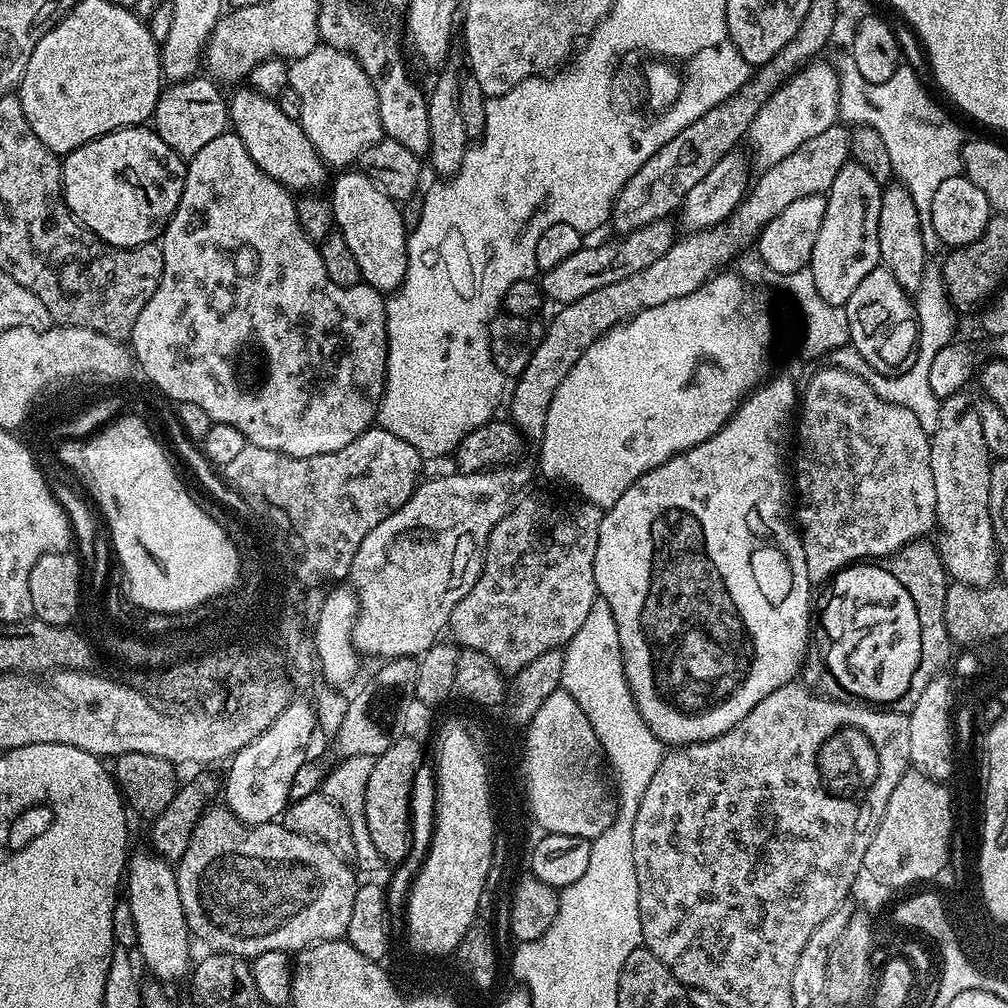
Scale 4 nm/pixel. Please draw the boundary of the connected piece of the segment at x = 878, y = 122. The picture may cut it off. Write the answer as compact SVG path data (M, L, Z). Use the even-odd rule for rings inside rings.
M851 54L834 60L834 67L840 79L839 119L852 126L865 124L882 134L895 179L903 184L910 198L914 198L914 206L920 211L918 222L922 230L922 246L926 246L929 254L936 254L942 245L932 221L934 194L938 194L938 186L942 186L946 178L961 175L960 151L964 148L965 133L960 133L959 126L948 117L946 109L939 108L932 101L914 69L902 66L894 70L894 78L875 84L866 82L866 78L858 74L858 66L854 66Z

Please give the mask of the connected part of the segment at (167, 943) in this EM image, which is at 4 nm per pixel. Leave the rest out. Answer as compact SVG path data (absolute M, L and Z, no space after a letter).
M151 850L133 851L126 865L126 899L130 914L134 914L136 948L145 966L156 975L153 977L160 982L180 980L183 976L185 979L189 975L194 955L188 945L190 933L181 899L178 898L175 867Z

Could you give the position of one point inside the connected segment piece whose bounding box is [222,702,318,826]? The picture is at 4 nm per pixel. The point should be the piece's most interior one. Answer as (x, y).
(256, 792)

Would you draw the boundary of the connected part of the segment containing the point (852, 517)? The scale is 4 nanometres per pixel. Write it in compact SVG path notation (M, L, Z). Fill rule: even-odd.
M820 367L824 368L818 369L809 378L808 385L805 388L803 385L802 388L802 403L798 408L798 440L800 436L800 449L797 452L795 449L794 452L794 516L798 521L800 541L804 544L806 574L812 580L813 585L816 586L820 586L823 580L824 583L831 581L837 572L841 572L849 564L887 557L901 548L907 547L908 544L919 541L926 536L926 533L935 529L937 510L934 478L930 470L930 443L922 442L920 444L922 433L918 426L918 418L914 418L914 414L910 414L910 410L906 410L902 406L894 406L890 402L878 398L878 394L874 394L874 390L870 390L870 386L866 386L866 382L862 382L862 378L858 378L841 368Z

